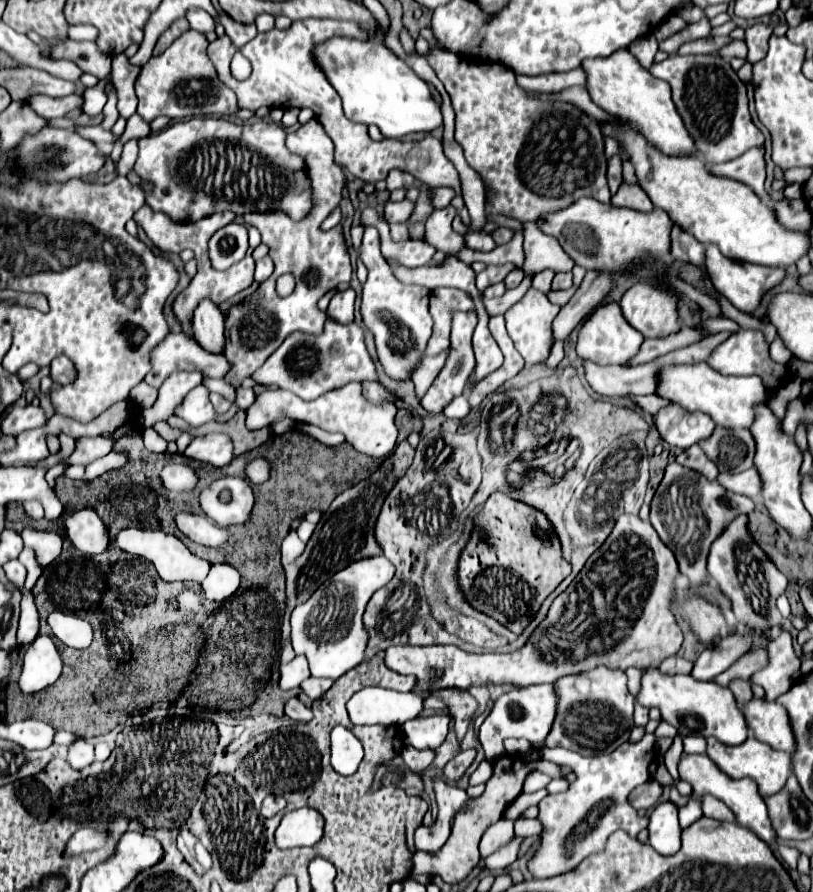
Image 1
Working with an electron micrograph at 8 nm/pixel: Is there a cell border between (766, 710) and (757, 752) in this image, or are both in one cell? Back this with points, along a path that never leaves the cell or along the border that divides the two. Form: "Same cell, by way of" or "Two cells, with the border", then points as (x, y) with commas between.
Two cells, with the border (750, 736), (755, 737), (761, 743), (774, 747), (776, 750), (785, 751), (785, 753), (792, 755)

